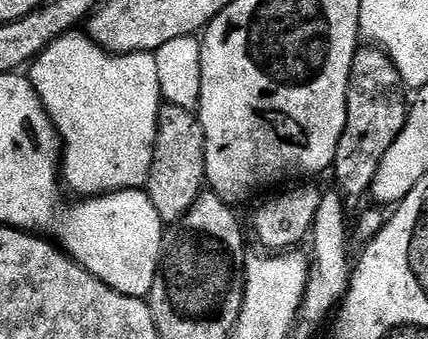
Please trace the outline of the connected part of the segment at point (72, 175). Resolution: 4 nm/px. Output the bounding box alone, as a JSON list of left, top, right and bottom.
[28,34,202,197]

